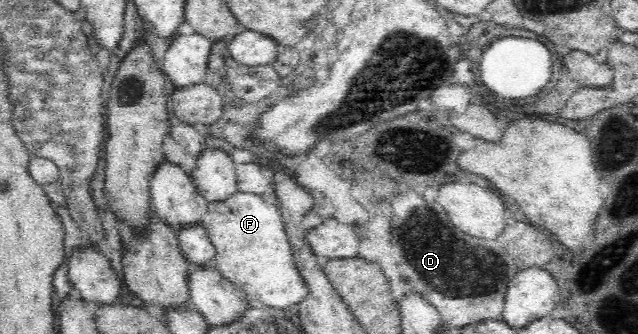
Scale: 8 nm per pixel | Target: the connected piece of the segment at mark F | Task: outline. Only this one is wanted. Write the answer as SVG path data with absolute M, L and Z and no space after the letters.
M248 163L237 167L236 177L239 192L227 200L210 204L208 208L209 223L206 223L206 231L216 250L215 268L221 272L227 281L232 282L237 288L245 292L247 301L251 303L251 306L260 308L265 305L285 310L287 306L299 304L305 300L308 288L298 272L292 255L292 248L281 211L276 206L267 204L261 196L271 188L271 182L274 181L273 174L275 174L275 168L271 168L271 166L261 167L259 163Z

